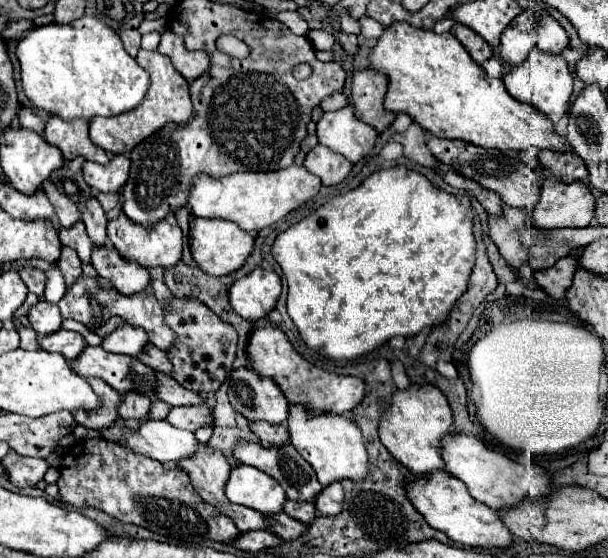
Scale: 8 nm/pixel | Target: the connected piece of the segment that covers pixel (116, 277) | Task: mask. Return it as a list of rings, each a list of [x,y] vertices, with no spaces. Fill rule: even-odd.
[[[93,246],[91,264],[101,278],[109,280],[111,286],[125,296],[147,290],[151,280],[145,268],[139,268],[139,264],[127,264],[127,260],[123,260],[123,256],[111,246]]]

